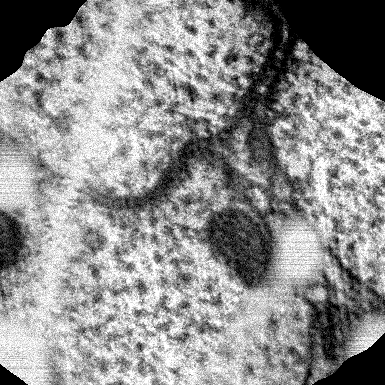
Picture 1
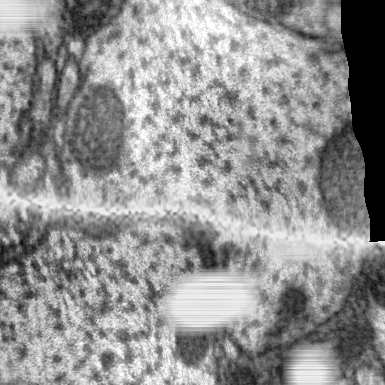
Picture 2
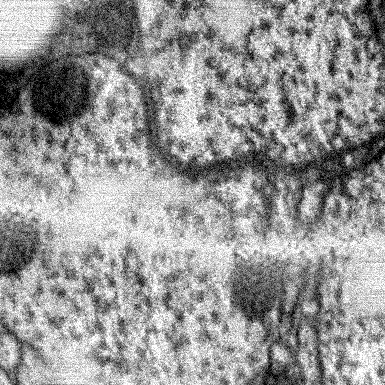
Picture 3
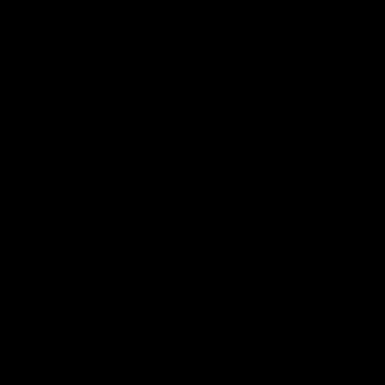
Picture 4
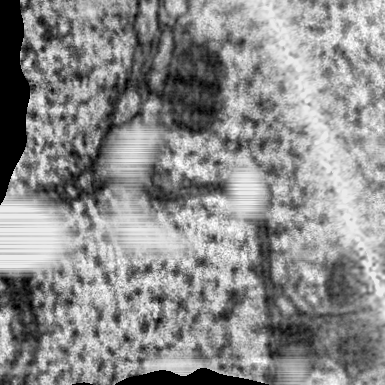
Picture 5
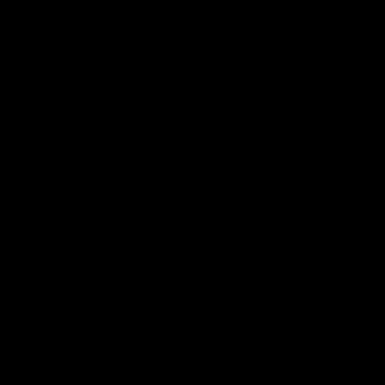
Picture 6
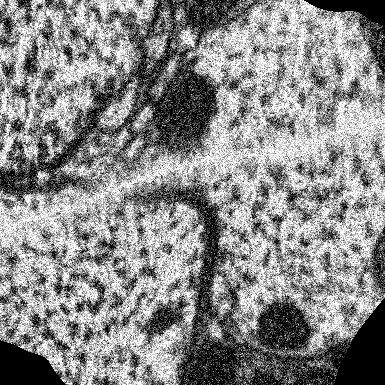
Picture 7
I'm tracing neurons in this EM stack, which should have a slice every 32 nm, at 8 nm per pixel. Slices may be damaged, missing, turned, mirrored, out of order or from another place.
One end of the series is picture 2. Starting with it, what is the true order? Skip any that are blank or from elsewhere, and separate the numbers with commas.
2, 7, 5, 1, 3

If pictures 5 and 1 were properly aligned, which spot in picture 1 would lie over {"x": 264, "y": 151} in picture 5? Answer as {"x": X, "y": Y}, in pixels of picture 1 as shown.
{"x": 150, "y": 251}

